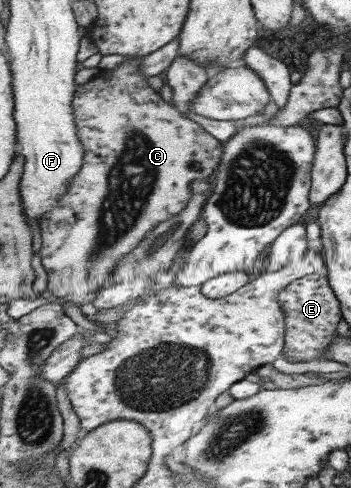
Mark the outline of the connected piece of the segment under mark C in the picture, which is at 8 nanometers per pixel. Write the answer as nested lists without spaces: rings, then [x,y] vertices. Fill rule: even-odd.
[[[134,55],[127,57],[127,59],[120,63],[114,69],[104,69],[86,84],[77,85],[74,93],[74,100],[72,100],[72,108],[74,108],[74,118],[79,125],[80,140],[84,145],[84,164],[82,171],[76,176],[74,183],[71,184],[67,190],[67,194],[62,196],[59,200],[59,206],[54,207],[43,218],[40,226],[42,234],[42,245],[40,248],[40,255],[42,258],[42,265],[44,266],[48,276],[48,292],[74,303],[76,306],[84,303],[93,303],[99,292],[114,283],[114,270],[118,267],[119,262],[132,251],[154,230],[160,223],[178,216],[191,202],[193,195],[192,184],[198,180],[213,179],[216,168],[223,159],[223,149],[225,143],[218,140],[212,133],[209,133],[202,125],[194,120],[190,120],[188,116],[184,116],[181,111],[172,102],[164,100],[164,97],[157,91],[151,82],[149,76],[141,71],[141,62],[143,57]],[[134,130],[146,130],[146,132],[160,132],[160,130],[170,130],[172,134],[140,134]]]

